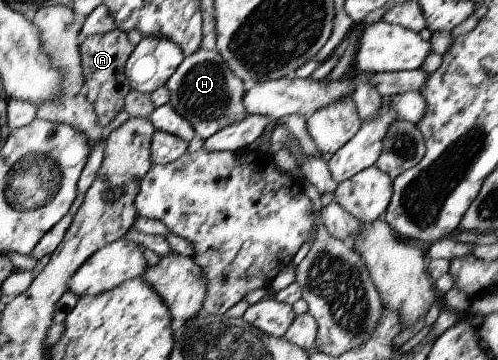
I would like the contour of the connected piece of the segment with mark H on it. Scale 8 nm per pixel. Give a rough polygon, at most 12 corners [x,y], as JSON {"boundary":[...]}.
{"boundary":[[218,50],[185,57],[170,105],[206,141],[249,115]]}

